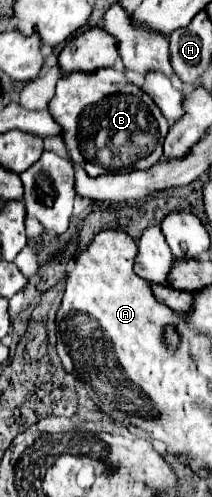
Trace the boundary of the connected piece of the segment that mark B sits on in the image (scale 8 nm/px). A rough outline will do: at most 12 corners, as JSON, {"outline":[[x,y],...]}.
{"outline":[[114,68],[58,80],[50,114],[90,178],[160,162],[184,96]]}

